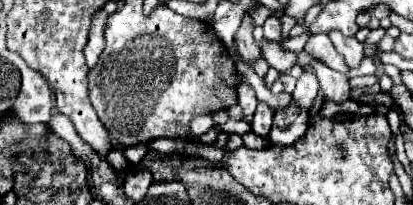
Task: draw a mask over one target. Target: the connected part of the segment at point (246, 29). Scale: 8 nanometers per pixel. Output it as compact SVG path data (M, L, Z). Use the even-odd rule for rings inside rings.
M245 16L237 34L235 34L235 46L239 50L239 56L245 64L253 66L255 60L261 58L261 48L253 40L253 26L251 26L251 16Z

